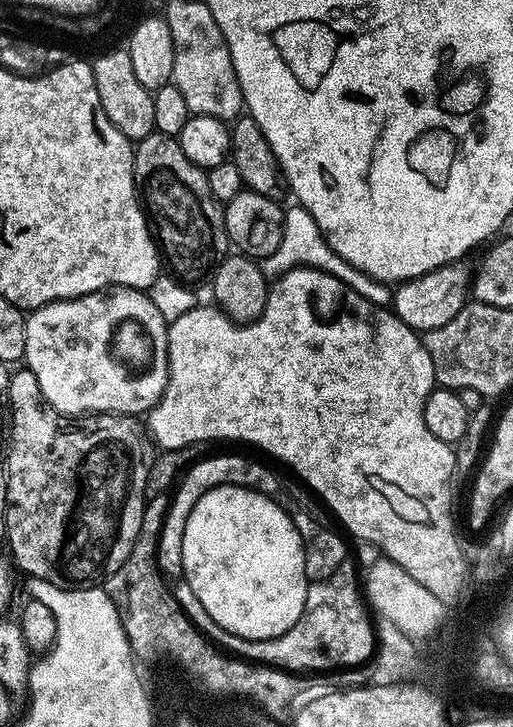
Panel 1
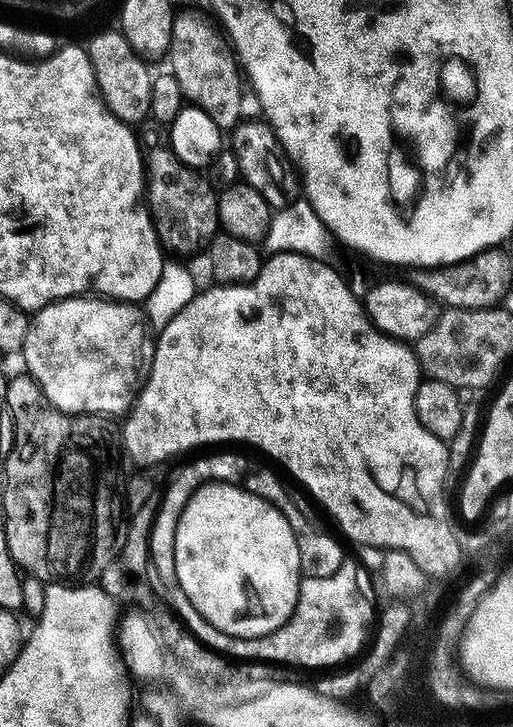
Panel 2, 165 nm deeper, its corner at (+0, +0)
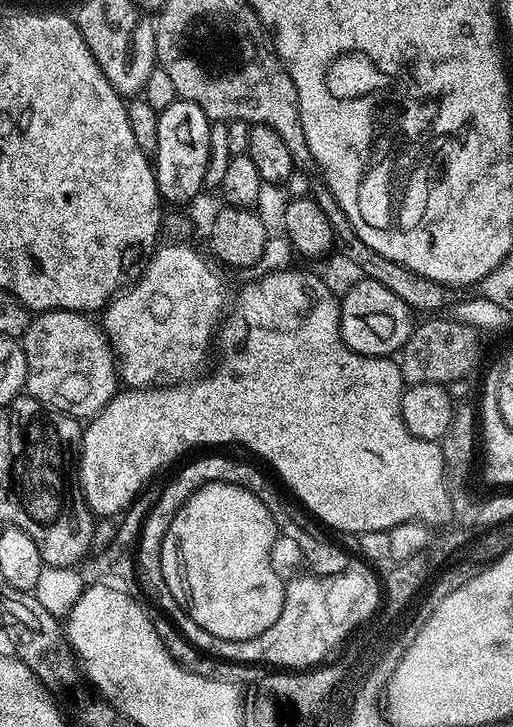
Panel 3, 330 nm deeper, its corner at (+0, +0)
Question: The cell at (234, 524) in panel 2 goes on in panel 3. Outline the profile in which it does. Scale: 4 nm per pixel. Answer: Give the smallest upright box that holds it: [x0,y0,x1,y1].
[160,484,285,640]

